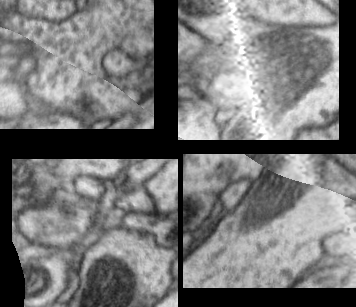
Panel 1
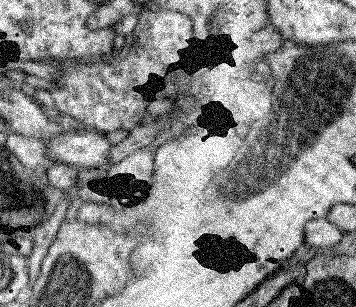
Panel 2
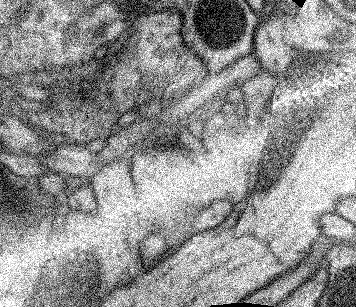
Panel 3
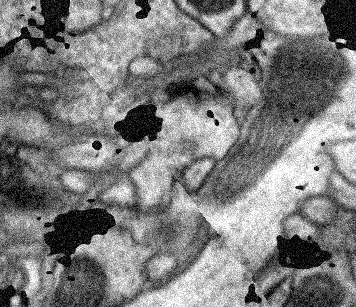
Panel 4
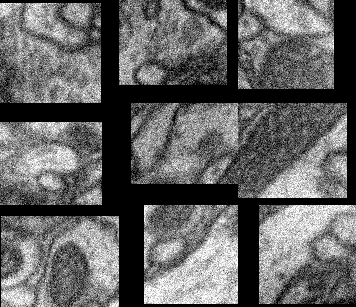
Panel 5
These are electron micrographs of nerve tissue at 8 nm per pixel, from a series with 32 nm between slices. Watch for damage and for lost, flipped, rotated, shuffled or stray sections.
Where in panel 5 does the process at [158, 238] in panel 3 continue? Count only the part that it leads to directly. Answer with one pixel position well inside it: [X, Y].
[164, 253]

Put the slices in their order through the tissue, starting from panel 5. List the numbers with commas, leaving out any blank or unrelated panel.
5, 1, 4, 2, 3

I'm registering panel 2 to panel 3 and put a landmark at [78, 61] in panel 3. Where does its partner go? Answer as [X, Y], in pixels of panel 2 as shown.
[98, 49]

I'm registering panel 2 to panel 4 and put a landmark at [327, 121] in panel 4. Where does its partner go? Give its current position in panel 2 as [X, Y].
[343, 134]

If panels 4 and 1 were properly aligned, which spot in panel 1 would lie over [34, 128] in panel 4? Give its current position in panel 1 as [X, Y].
[14, 103]

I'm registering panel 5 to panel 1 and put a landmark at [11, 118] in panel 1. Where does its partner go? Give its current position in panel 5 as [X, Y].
[8, 147]

